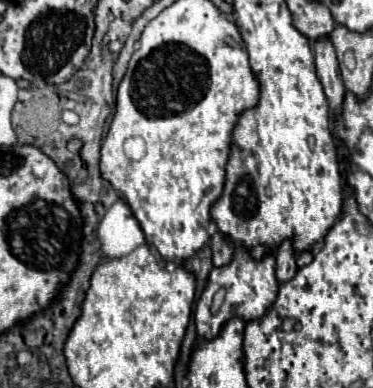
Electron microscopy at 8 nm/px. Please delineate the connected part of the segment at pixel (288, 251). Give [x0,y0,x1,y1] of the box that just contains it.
[276,240,298,282]

